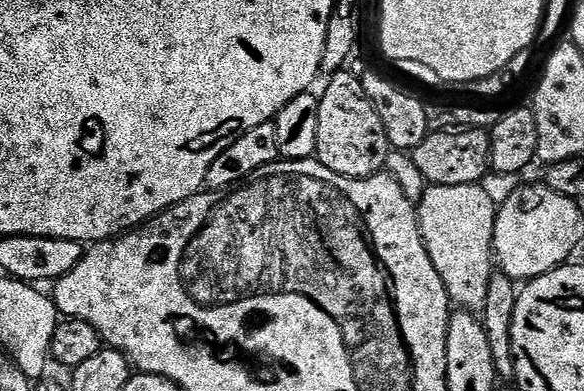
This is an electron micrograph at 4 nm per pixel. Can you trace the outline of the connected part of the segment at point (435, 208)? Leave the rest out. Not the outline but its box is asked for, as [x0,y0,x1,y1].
[416,183,498,313]

